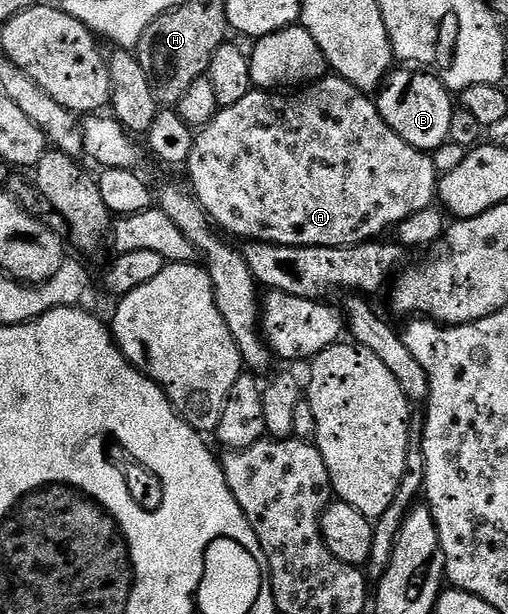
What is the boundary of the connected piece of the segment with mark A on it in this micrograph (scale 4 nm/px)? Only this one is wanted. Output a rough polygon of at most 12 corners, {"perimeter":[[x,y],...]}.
{"perimeter":[[325,75],[195,134],[217,230],[383,238],[438,197],[429,154]]}

